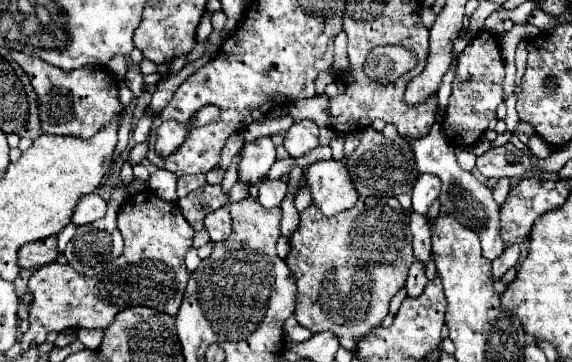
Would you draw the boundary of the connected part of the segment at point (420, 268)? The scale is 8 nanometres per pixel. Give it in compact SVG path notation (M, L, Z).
M417 259L413 261L413 267L409 269L409 277L407 277L407 283L405 283L405 289L407 289L407 295L411 297L419 297L423 293L423 287L427 283L427 275L425 275L425 265L419 263Z

